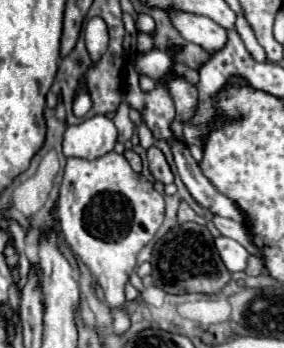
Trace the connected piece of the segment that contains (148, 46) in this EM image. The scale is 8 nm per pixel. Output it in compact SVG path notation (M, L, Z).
M143 32L137 34L136 51L139 56L145 54L144 52L150 51L153 47L154 41L150 35Z

